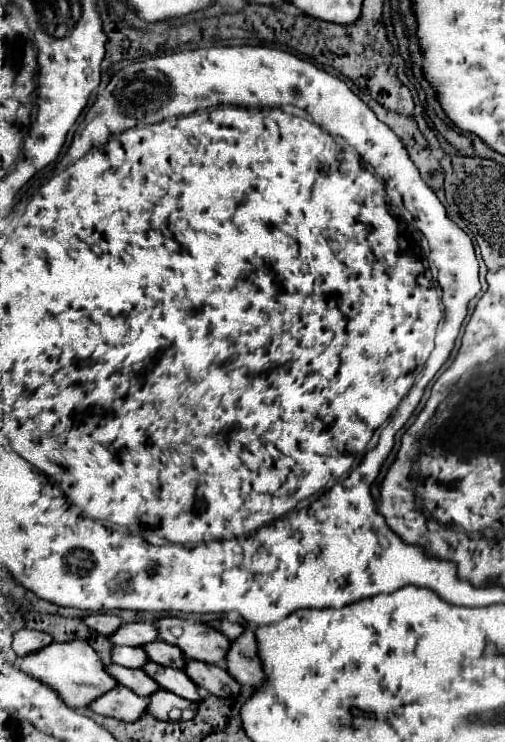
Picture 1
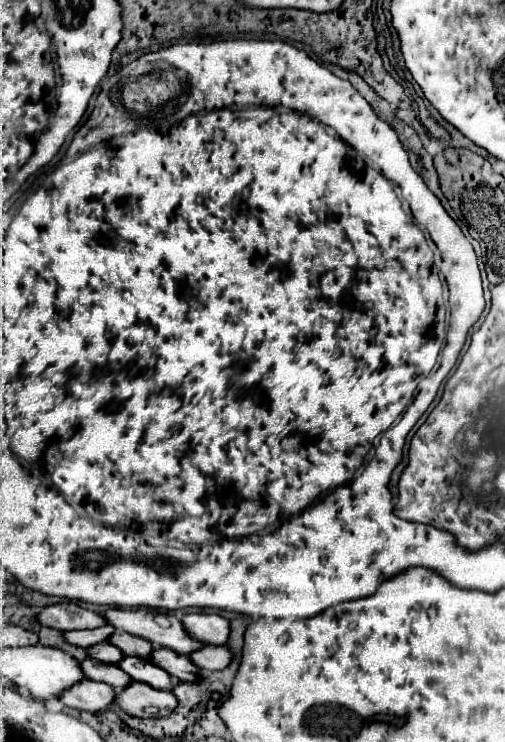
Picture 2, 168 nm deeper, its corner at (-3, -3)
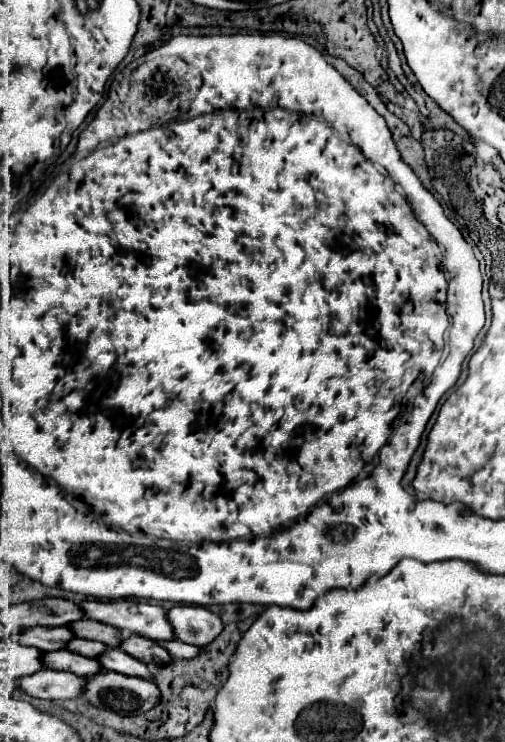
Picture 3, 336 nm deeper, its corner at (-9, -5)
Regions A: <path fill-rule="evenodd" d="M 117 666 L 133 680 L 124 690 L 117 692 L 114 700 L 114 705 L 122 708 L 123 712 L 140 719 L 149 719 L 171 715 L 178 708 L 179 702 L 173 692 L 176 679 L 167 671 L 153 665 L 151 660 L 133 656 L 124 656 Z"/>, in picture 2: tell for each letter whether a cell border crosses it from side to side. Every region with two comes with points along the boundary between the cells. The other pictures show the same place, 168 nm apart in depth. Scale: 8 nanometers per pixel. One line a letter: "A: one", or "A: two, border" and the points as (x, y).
A: two, border (133, 681), (139, 680), (155, 688), (172, 691)

